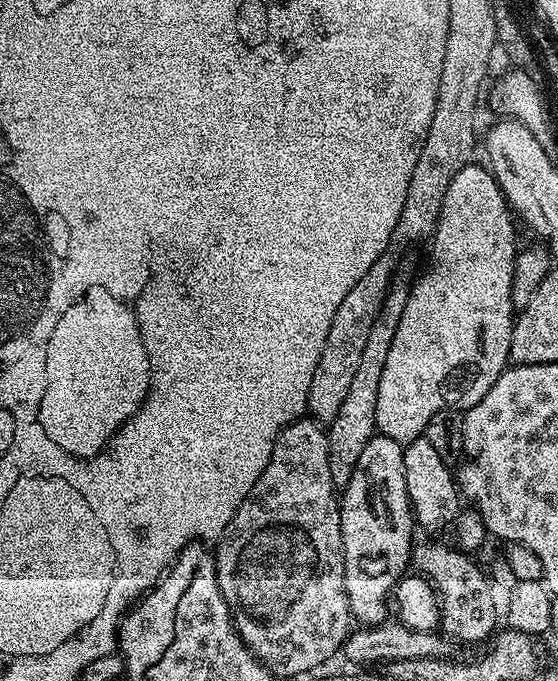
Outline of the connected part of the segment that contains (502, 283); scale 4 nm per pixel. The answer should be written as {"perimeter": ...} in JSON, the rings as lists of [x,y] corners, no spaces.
{"perimeter":[[[473,162],[458,170],[446,189],[440,221],[430,237],[432,265],[417,280],[415,277],[409,287],[406,310],[402,310],[402,319],[398,321],[398,330],[382,369],[382,382],[378,382],[376,431],[399,444],[409,444],[422,436],[438,410],[474,407],[510,364],[508,355],[514,323],[512,283],[518,251],[516,226],[512,222],[514,213],[491,171],[484,166],[479,168],[478,164]]]}

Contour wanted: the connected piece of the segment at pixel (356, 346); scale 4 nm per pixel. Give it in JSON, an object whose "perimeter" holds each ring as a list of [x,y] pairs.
{"perimeter":[[[395,251],[383,252],[354,282],[350,294],[342,298],[342,306],[338,306],[338,314],[334,314],[334,322],[330,322],[330,334],[326,334],[326,346],[322,346],[322,358],[318,358],[318,366],[314,370],[314,378],[310,378],[308,391],[309,417],[315,418],[321,425],[327,426],[338,414],[342,401],[346,399],[346,390],[350,390],[350,381],[354,378],[354,370],[358,370],[358,361],[362,358],[362,349],[366,346],[366,337],[370,334],[370,326],[374,326],[376,315],[380,312],[382,302],[392,287],[394,273],[397,271]]]}

